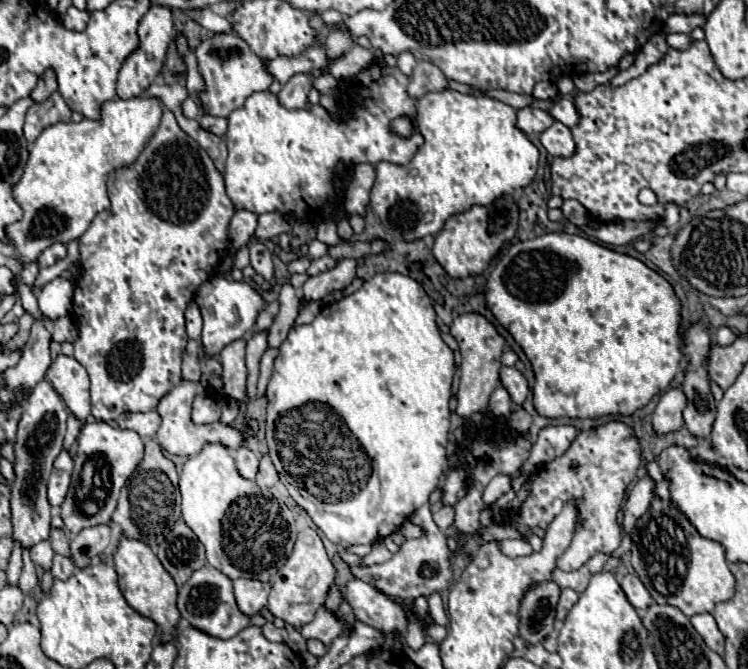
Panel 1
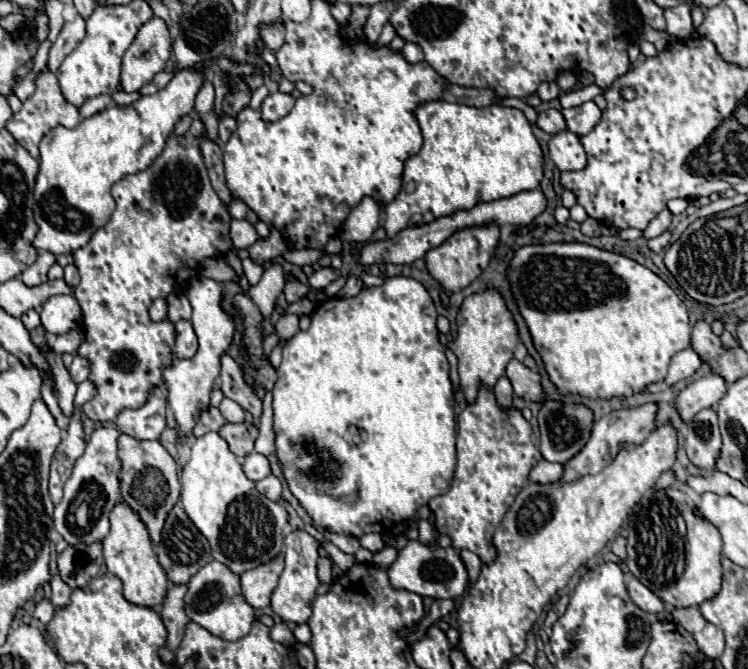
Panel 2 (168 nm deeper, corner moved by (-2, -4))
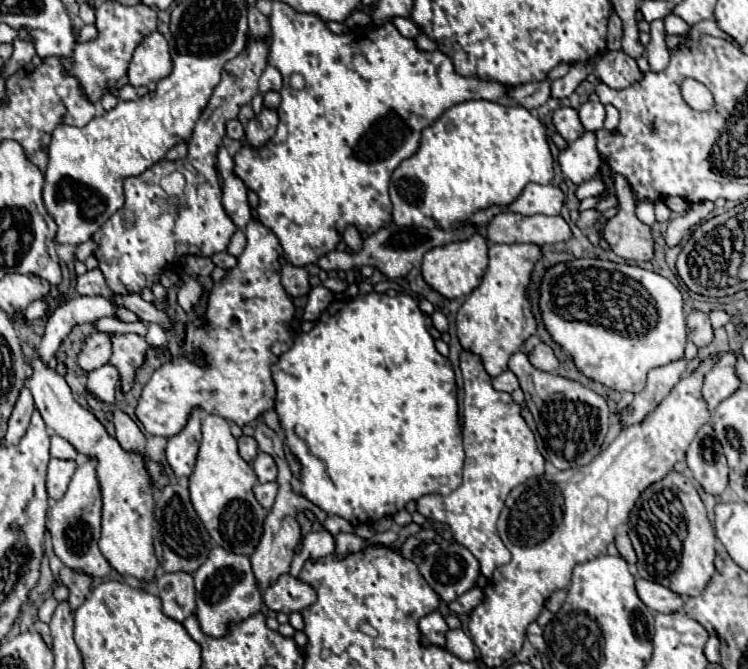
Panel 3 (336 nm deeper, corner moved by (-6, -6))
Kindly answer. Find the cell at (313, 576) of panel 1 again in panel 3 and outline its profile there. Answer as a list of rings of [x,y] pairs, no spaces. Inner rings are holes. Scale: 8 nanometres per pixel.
[[[280,575],[278,581],[270,585],[262,595],[268,609],[282,613],[302,611],[316,601],[316,591],[292,575]]]

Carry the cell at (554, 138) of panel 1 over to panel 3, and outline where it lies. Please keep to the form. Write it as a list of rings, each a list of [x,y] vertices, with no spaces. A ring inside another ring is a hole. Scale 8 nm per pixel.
[[[586,133],[560,153],[562,173],[576,185],[600,175],[600,155],[596,149],[596,133]]]

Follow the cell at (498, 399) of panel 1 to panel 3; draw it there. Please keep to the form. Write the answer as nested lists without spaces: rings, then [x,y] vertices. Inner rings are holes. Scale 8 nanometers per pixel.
[[[506,369],[506,371],[500,373],[498,377],[494,377],[492,383],[494,383],[494,389],[506,391],[506,393],[512,393],[514,389],[518,389],[518,379],[516,379],[516,375],[514,375],[510,369]]]

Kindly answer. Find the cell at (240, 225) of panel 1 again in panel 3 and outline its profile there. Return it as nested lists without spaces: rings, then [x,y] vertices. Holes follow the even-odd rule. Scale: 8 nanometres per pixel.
[[[220,147],[218,153],[218,175],[222,181],[222,205],[228,217],[238,229],[244,229],[252,219],[252,211],[246,199],[246,185],[234,173],[234,161],[228,155],[226,147]]]

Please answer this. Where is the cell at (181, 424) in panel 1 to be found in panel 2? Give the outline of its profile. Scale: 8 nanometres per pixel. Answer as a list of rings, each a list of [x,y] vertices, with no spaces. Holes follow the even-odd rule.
[[[226,423],[220,429],[220,437],[228,443],[230,451],[236,457],[246,457],[248,453],[252,453],[258,435],[260,435],[260,429],[254,423],[240,423],[240,425]]]

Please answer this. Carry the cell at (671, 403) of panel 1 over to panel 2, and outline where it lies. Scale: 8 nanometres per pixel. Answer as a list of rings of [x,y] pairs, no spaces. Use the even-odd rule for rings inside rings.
[[[708,375],[686,389],[682,389],[674,401],[674,407],[682,421],[690,421],[700,409],[714,407],[726,395],[726,383],[718,375]]]

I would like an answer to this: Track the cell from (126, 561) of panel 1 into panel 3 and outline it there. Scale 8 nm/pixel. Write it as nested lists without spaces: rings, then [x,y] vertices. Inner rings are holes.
[[[28,359],[34,373],[26,387],[32,391],[34,403],[48,427],[52,427],[60,437],[64,437],[78,453],[96,457],[96,477],[100,481],[102,495],[102,535],[100,551],[108,563],[120,575],[132,575],[144,581],[152,581],[156,575],[158,559],[152,547],[152,477],[146,471],[144,457],[136,451],[124,451],[120,443],[106,431],[106,427],[94,417],[92,411],[76,403],[70,393],[68,383],[54,369],[44,365],[40,359]]]

